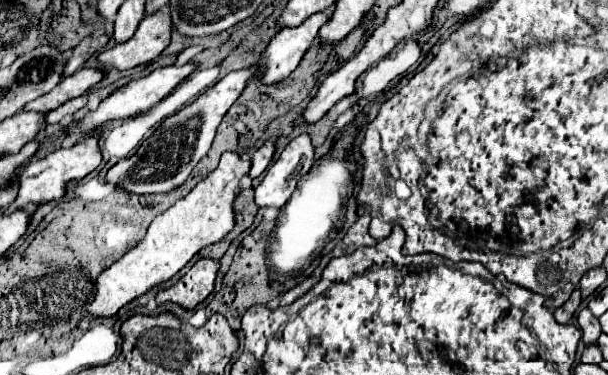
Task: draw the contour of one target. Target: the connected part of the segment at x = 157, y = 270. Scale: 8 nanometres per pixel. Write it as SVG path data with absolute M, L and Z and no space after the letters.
M225 151L219 167L199 181L187 197L179 199L165 213L157 215L147 229L147 235L137 247L105 269L97 279L97 295L89 307L89 317L111 317L123 305L143 295L151 287L177 275L187 261L203 247L221 241L235 227L235 199L241 187L243 175L251 169L251 159L243 159L239 151Z

